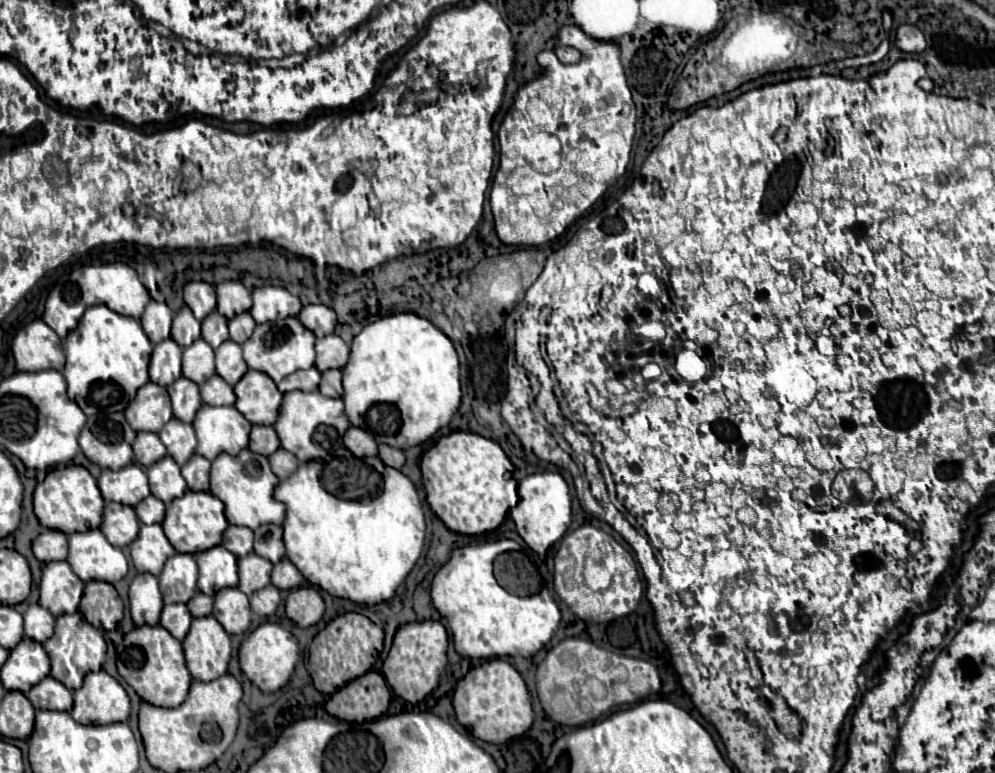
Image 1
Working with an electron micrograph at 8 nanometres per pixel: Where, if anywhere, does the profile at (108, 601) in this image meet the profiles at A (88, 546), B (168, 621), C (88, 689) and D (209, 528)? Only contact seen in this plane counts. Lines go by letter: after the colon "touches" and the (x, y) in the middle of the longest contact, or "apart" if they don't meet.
A: touches (104, 581)
B: apart
C: apart
D: apart

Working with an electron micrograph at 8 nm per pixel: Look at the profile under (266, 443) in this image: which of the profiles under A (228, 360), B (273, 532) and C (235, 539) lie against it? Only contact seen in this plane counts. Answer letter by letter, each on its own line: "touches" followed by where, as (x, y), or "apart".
A: apart
B: apart
C: apart

